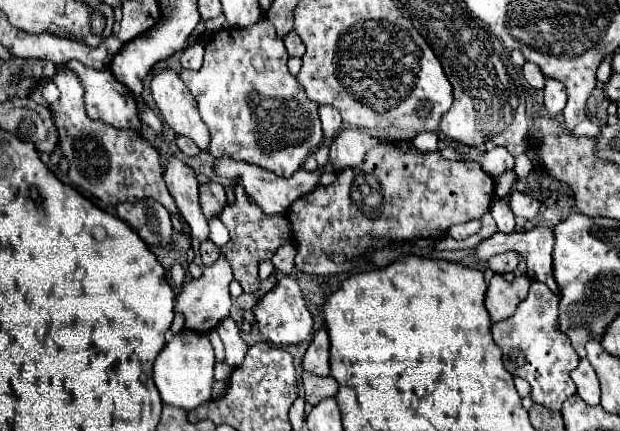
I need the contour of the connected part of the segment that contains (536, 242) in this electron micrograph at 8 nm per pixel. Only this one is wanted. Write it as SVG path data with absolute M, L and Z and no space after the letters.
M533 227L521 233L499 233L497 231L495 235L483 239L475 247L475 257L479 261L487 261L491 255L505 253L505 251L517 251L527 261L527 275L531 279L543 281L555 295L559 295L559 287L555 285L555 275L551 269L553 245L555 245L555 235L553 235L553 229L549 227Z

